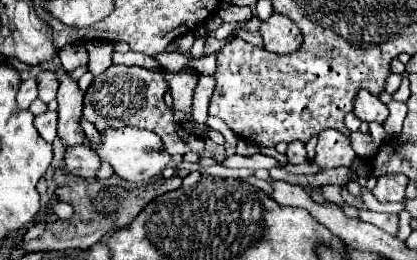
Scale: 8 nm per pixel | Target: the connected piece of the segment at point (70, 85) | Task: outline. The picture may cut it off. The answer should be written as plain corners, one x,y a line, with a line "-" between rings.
64,68
54,72
60,80
58,90
58,136
64,140
66,146
78,146
84,140
84,132
80,128
82,116
82,100
84,92
78,88
78,82
68,76

